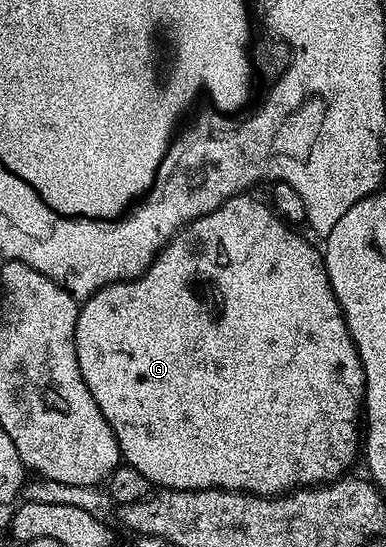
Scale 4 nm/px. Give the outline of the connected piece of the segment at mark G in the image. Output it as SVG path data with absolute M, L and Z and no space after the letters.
M242 195L227 199L215 211L195 219L190 225L180 229L168 243L161 248L160 253L151 264L149 269L141 277L136 277L134 281L116 281L113 285L104 285L97 293L84 298L80 302L77 311L77 326L75 327L75 351L79 359L79 371L83 375L83 383L87 383L87 391L95 395L95 403L99 403L99 411L103 411L103 419L111 427L115 439L119 443L124 464L135 467L139 475L143 475L149 480L150 486L161 489L235 489L239 493L257 493L261 497L276 497L282 493L288 493L302 487L312 487L332 483L346 472L345 469L353 460L359 457L359 422L363 417L363 402L365 399L365 372L361 366L361 360L357 354L355 343L347 331L345 317L341 313L339 303L335 299L335 291L329 282L329 276L325 270L325 262L322 254L305 237L300 237L297 233L292 233L290 226L282 221L268 204L265 205L253 195Z

